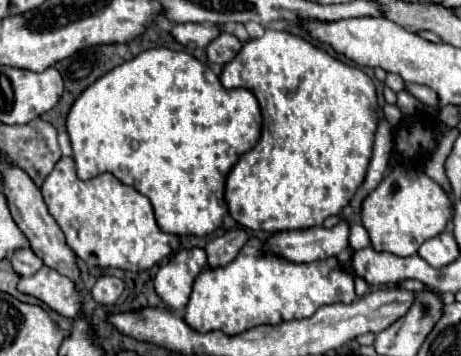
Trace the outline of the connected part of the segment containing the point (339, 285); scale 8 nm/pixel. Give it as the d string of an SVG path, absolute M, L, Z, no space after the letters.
M250 239L232 263L200 271L184 309L184 321L190 327L196 327L200 333L220 329L228 335L238 335L256 325L310 317L318 307L328 303L352 303L356 299L354 277L344 271L336 257L314 263L292 263L262 251L262 243L260 239Z

